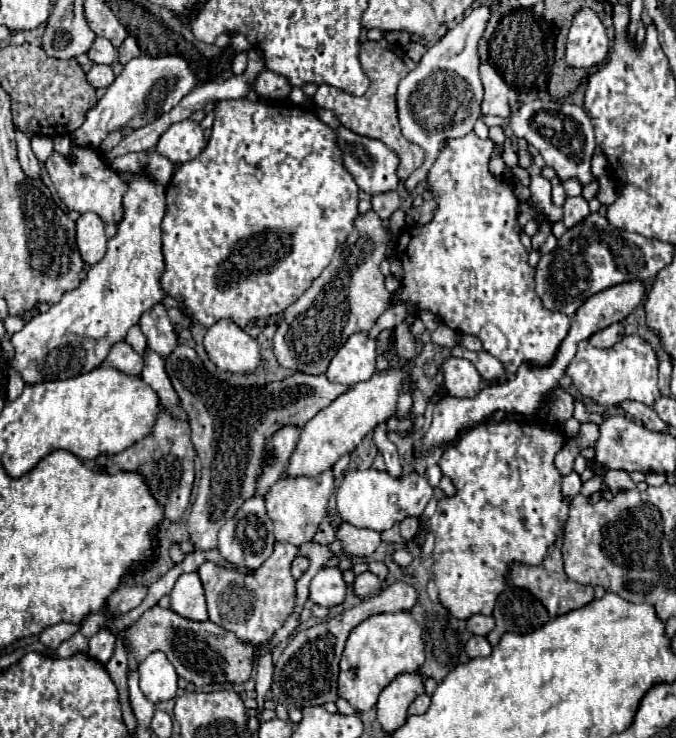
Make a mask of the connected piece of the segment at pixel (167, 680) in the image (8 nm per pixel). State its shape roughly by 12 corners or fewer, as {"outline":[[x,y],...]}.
{"outline":[[161,655],[139,665],[139,685],[151,703],[177,693],[177,673]]}

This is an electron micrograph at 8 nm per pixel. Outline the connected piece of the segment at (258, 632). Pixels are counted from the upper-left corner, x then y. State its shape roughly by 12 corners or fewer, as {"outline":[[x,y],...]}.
{"outline":[[275,541],[251,573],[205,561],[209,621],[269,641],[295,609],[291,561]]}

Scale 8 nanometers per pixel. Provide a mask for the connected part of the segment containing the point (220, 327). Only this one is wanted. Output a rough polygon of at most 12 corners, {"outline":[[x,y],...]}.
{"outline":[[231,319],[205,333],[205,351],[225,371],[255,371],[257,341]]}

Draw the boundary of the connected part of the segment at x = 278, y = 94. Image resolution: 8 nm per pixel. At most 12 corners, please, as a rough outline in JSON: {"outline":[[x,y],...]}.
{"outline":[[263,71],[253,91],[265,99],[285,99],[293,87],[289,79]]}

